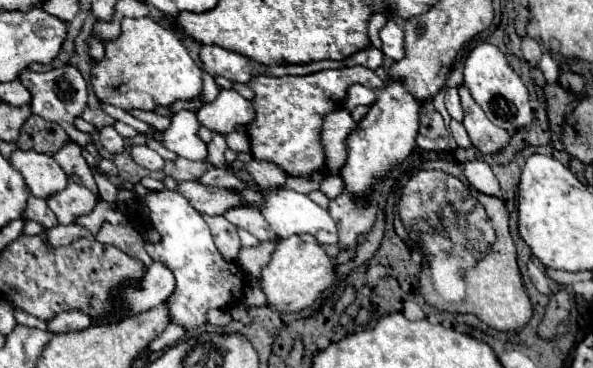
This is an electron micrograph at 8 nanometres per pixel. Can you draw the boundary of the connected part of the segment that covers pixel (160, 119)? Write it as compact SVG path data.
M128 110L128 114L132 114L138 120L148 122L152 128L156 130L166 130L170 126L170 118L168 116L158 116L154 112L142 112L142 110Z

